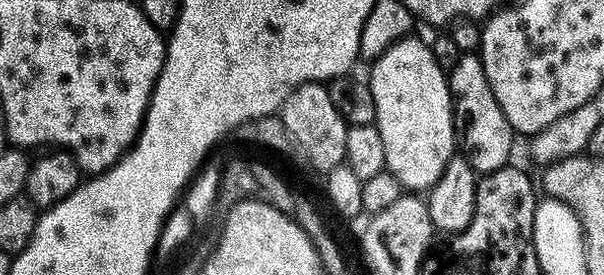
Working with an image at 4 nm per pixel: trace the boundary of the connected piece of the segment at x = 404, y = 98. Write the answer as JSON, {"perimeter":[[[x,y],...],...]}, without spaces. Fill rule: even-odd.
{"perimeter":[[[405,35],[387,51],[371,62],[372,77],[367,78],[376,104],[376,129],[382,135],[386,151],[384,164],[408,191],[427,191],[442,175],[446,163],[458,149],[456,122],[452,116],[452,92],[448,89],[445,70],[437,61],[429,42],[419,41],[416,35]]]}

